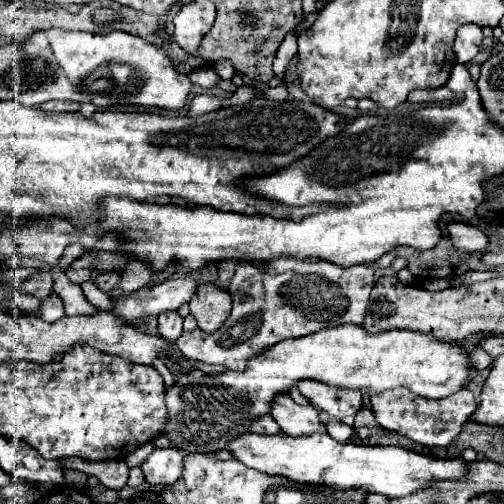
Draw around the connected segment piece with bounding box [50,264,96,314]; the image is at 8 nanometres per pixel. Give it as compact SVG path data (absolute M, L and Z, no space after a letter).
M60 264L52 266L52 278L54 278L54 292L62 298L66 314L94 314L96 306L92 306L78 284L72 284L66 276Z

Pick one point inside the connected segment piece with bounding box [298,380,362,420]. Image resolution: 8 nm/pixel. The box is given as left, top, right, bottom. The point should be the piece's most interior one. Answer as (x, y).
(335, 401)

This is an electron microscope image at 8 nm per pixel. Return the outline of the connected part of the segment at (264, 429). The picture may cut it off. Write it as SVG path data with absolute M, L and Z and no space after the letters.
M264 416L264 420L258 420L254 426L252 426L252 432L254 434L262 434L262 436L274 436L274 434L280 434L280 426L276 424L276 420L272 416Z

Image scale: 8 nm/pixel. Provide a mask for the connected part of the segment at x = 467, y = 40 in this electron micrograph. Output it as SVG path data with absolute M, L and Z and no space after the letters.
M464 24L460 28L460 32L456 34L456 40L454 40L456 60L460 64L468 64L478 54L482 38L484 38L482 26L478 26L478 24Z

